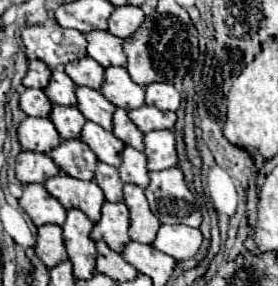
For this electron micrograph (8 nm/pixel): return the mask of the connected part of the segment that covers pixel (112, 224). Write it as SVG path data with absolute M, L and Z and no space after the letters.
M105 203L103 217L91 231L93 241L105 241L115 253L123 253L129 237L129 209L125 203Z

